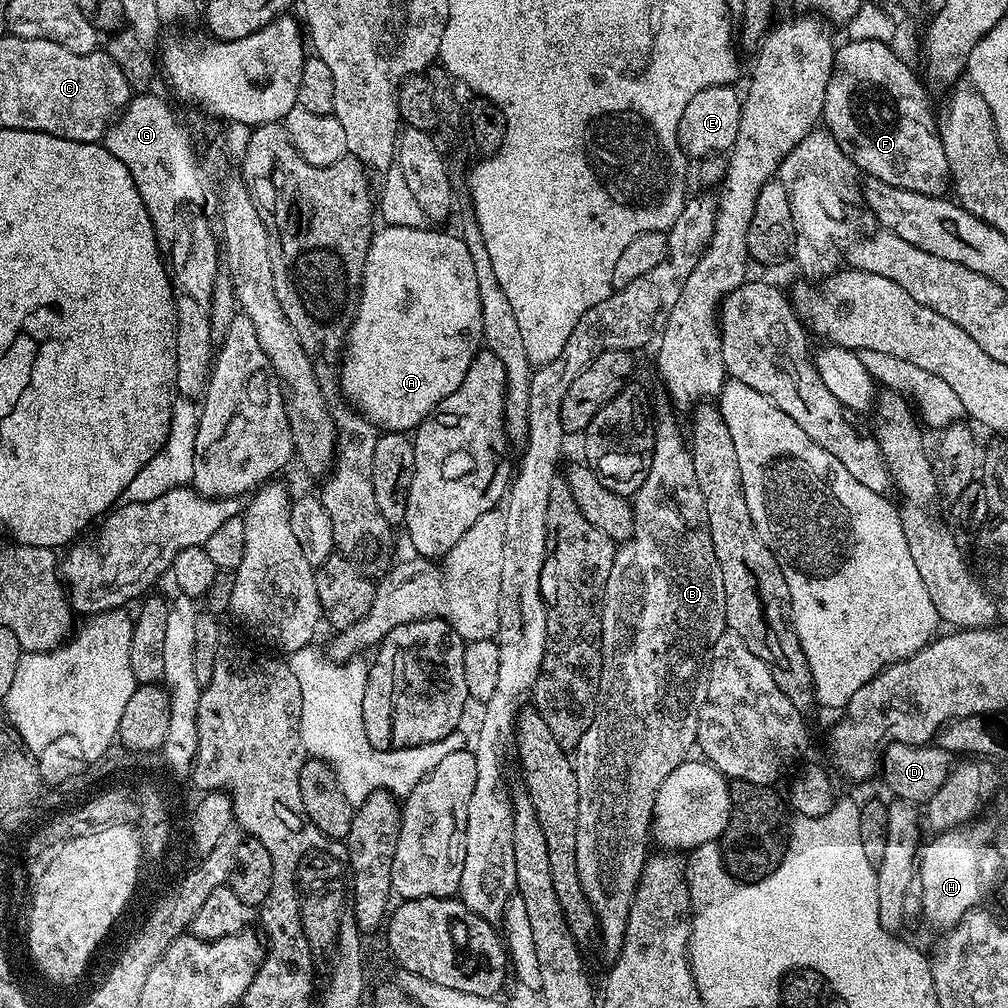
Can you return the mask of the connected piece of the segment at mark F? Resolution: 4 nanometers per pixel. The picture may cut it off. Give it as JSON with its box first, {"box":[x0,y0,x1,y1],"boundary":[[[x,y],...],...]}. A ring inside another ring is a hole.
{"box":[823,40,950,196],"boundary":[[[848,40],[837,47],[830,82],[826,86],[823,127],[846,146],[849,157],[861,173],[902,190],[944,196],[950,188],[950,173],[946,150],[940,141],[937,113],[936,116],[932,113],[932,100],[924,89],[925,81],[916,77],[915,70],[892,47],[883,40]]]}

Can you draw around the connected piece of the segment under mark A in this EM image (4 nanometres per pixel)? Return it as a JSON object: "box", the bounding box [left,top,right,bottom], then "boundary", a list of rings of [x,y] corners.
{"box":[340,224,484,433],"boundary":[[[384,224],[379,229],[378,234],[373,235],[370,242],[370,248],[366,254],[366,266],[364,267],[364,277],[360,283],[360,305],[356,308],[356,322],[348,332],[348,338],[342,353],[340,361],[340,391],[343,399],[347,403],[355,406],[359,411],[364,413],[364,416],[376,425],[377,429],[387,430],[390,432],[411,433],[420,423],[422,423],[428,415],[438,407],[446,398],[450,398],[450,394],[454,394],[454,390],[458,390],[458,386],[462,386],[462,378],[466,378],[466,370],[470,370],[470,362],[474,362],[477,352],[481,351],[484,331],[482,330],[482,310],[480,309],[480,299],[478,298],[478,274],[474,270],[474,262],[470,258],[470,250],[466,246],[463,235],[443,236],[440,232],[435,232],[434,229],[428,228],[432,226],[421,226],[419,228],[411,228],[410,226],[394,226],[393,224]]]}

